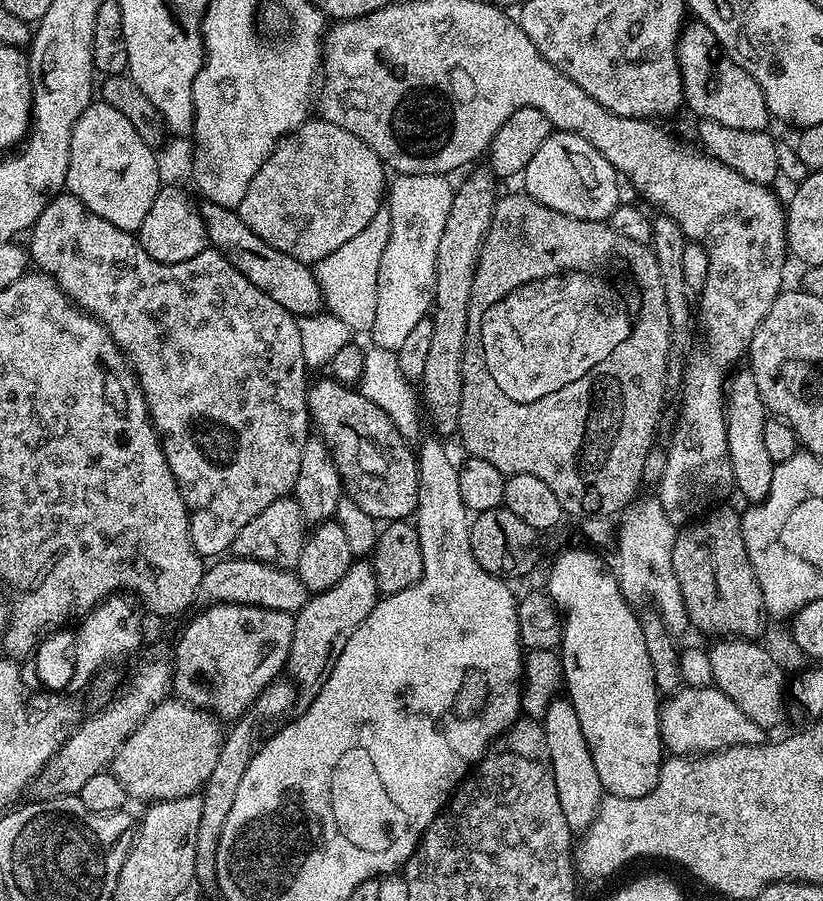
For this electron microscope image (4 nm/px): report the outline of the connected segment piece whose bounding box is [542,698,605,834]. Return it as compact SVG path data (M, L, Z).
M554 698L548 704L542 723L554 786L558 786L558 806L562 806L562 815L572 833L583 833L596 819L605 790L598 778L598 770L594 770L594 758L582 734L582 722L578 722L578 714L574 714L574 706L568 699Z

